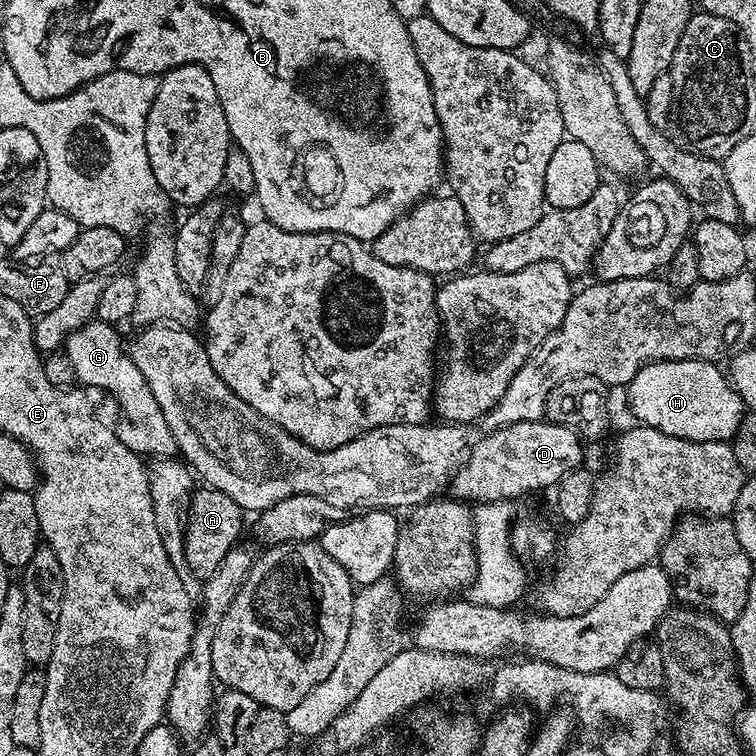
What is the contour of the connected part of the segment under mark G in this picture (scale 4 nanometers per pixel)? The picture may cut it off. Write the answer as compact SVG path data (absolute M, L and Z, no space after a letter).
M95 318L74 330L66 341L68 364L72 367L73 374L85 384L85 389L97 388L116 399L116 404L124 415L124 421L115 425L116 436L122 446L141 458L175 457L178 449L174 434L170 434L170 426L166 426L166 414L162 414L162 406L158 406L154 394L150 394L150 386L146 378L142 378L142 370L134 366L134 362L128 357L125 341L120 341L116 332L119 331L113 325Z

